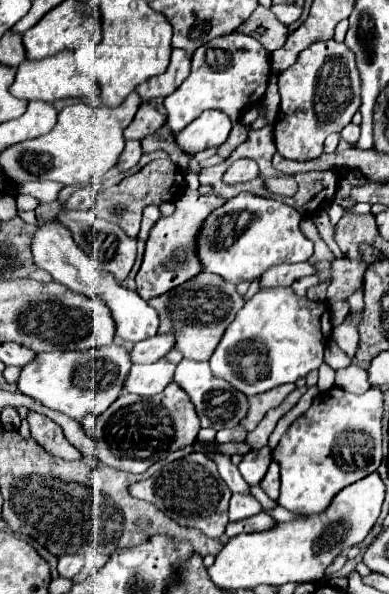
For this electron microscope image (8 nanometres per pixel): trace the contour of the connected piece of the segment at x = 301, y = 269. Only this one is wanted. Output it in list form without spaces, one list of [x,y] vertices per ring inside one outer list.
[[[300,262],[300,264],[280,264],[270,270],[266,270],[260,278],[260,290],[264,288],[288,288],[292,286],[294,280],[302,276],[312,276],[314,266],[310,262]]]

